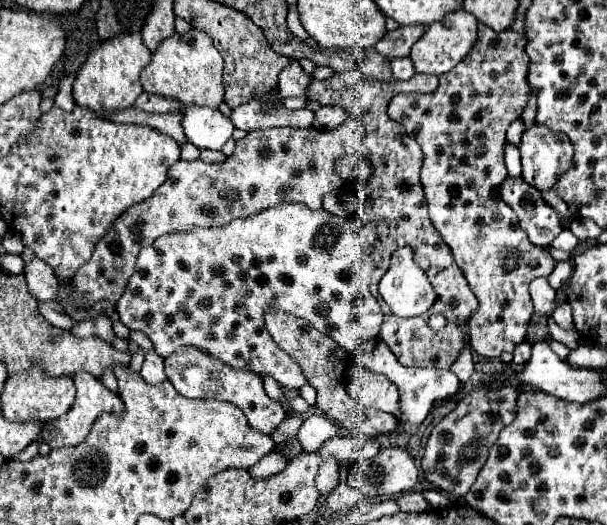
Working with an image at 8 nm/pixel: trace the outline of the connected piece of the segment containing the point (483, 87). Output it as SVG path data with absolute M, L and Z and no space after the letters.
M479 25L479 35L467 57L449 73L439 77L439 87L429 95L397 95L389 103L389 117L399 121L407 133L419 143L423 151L421 187L425 191L429 219L451 249L455 263L463 271L473 295L479 301L479 309L469 323L471 347L483 357L499 357L503 351L513 351L525 341L527 323L533 315L533 303L529 297L529 283L537 277L549 277L555 269L555 259L543 247L533 247L525 231L517 223L513 209L501 199L499 187L507 179L503 163L505 131L523 113L529 101L527 65L525 53L527 35L517 31L503 31L497 35L493 29Z

